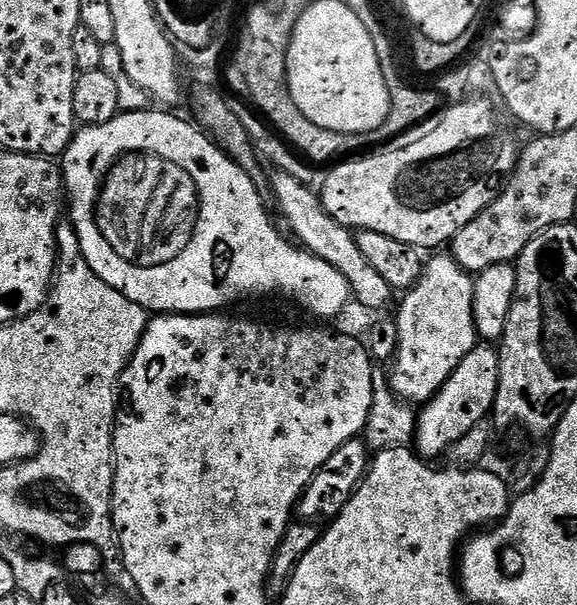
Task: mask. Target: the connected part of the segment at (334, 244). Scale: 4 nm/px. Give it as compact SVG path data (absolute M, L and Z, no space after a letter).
M276 171L274 175L270 177L271 192L279 203L280 214L287 219L287 224L291 227L290 235L307 251L321 258L321 262L329 262L333 270L345 274L345 280L349 282L356 305L359 303L363 308L385 307L393 296L393 289L389 286L389 282L385 282L385 278L381 278L381 274L377 274L377 270L373 270L373 266L369 266L365 254L361 254L357 246L355 232L341 226L341 222L337 222L337 218L333 218L329 210L325 210L323 197L316 189L297 182L297 178L284 172Z

